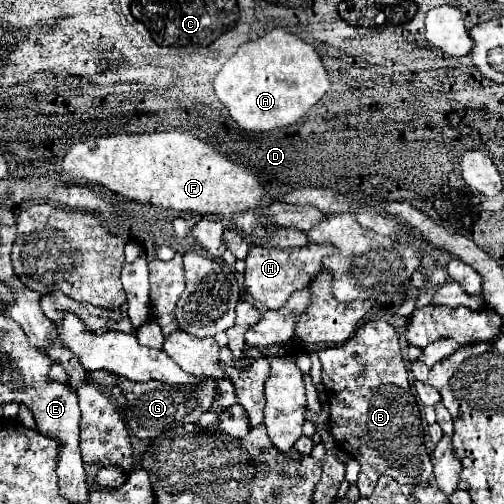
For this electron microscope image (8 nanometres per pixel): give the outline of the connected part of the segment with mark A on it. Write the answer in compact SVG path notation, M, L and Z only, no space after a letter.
M274 28L266 32L264 36L260 36L258 40L242 44L236 50L236 54L218 72L212 86L214 90L204 88L204 94L216 94L218 100L230 110L230 116L238 122L240 128L252 130L252 132L268 132L272 128L296 124L328 92L330 78L322 64L320 54L316 52L312 44L302 42L300 38L296 38L294 34L282 28Z

